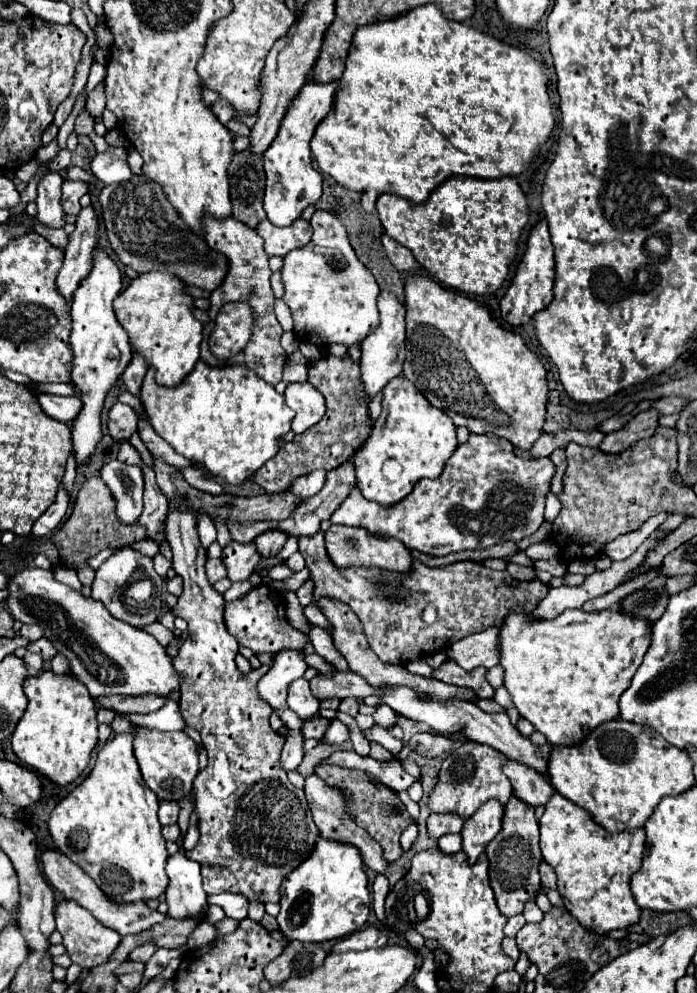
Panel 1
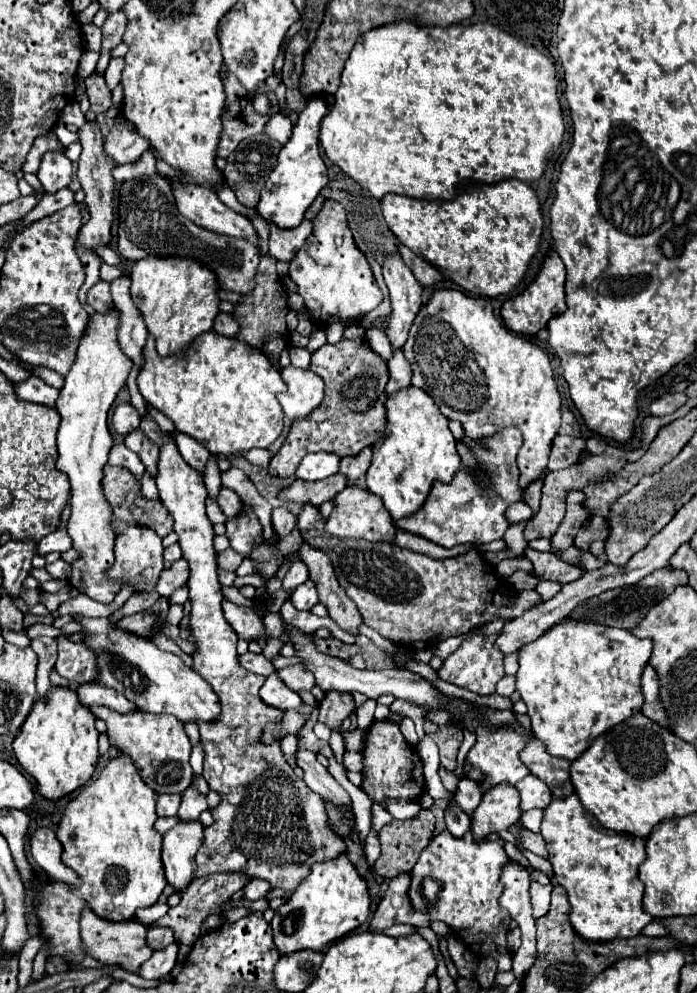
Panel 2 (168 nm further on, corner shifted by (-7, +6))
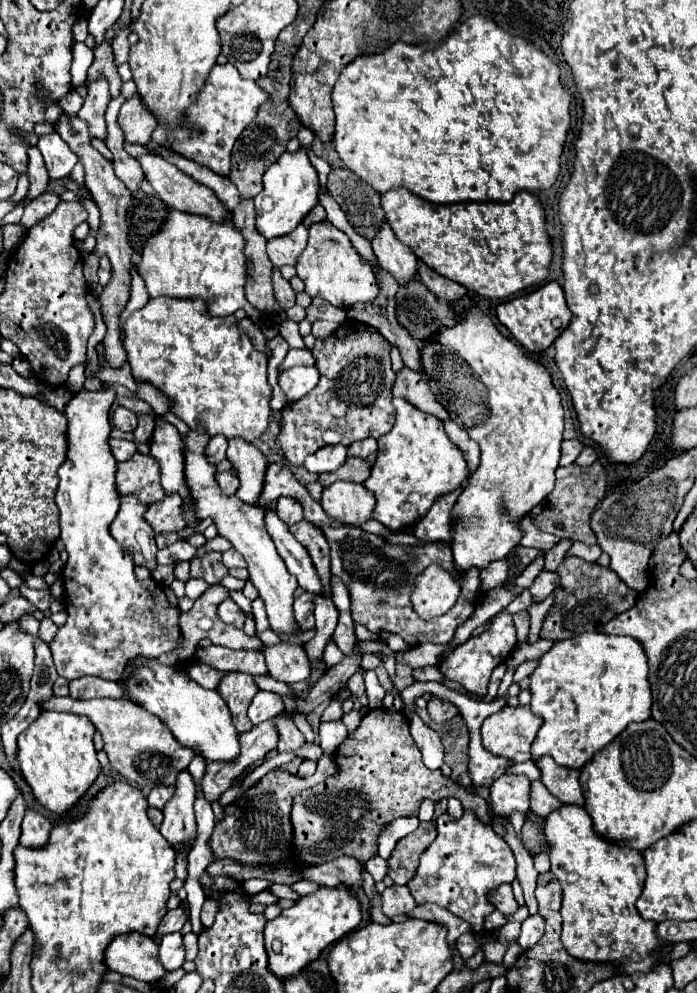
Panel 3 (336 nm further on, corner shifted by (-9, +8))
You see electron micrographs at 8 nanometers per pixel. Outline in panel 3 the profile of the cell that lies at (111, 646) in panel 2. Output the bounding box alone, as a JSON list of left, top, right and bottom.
[125,657,239,761]

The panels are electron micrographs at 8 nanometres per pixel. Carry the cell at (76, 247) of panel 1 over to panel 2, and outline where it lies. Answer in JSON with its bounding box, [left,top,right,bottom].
[77,121,115,249]

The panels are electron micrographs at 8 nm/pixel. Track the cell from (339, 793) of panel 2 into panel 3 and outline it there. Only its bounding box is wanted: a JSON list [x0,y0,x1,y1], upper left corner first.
[277,719,305,753]

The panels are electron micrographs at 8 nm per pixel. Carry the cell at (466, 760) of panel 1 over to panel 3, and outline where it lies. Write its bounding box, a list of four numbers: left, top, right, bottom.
[481,705,541,763]

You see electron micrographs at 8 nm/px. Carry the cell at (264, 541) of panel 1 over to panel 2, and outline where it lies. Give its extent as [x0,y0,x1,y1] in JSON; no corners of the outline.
[273,507,295,537]

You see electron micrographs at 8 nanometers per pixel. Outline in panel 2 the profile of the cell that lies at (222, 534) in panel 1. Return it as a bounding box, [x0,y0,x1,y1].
[203,455,221,497]

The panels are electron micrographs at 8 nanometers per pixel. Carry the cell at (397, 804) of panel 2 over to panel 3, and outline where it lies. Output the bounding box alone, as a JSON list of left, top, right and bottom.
[378,817,419,859]

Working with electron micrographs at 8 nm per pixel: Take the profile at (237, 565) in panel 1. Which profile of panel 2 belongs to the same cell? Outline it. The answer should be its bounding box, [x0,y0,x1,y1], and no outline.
[227,505,263,555]

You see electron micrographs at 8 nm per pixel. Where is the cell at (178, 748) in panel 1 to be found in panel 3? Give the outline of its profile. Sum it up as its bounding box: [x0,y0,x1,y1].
[43,697,193,791]

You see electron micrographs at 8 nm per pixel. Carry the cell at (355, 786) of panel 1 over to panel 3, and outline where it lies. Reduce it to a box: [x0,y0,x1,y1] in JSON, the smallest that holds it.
[387,821,437,885]

